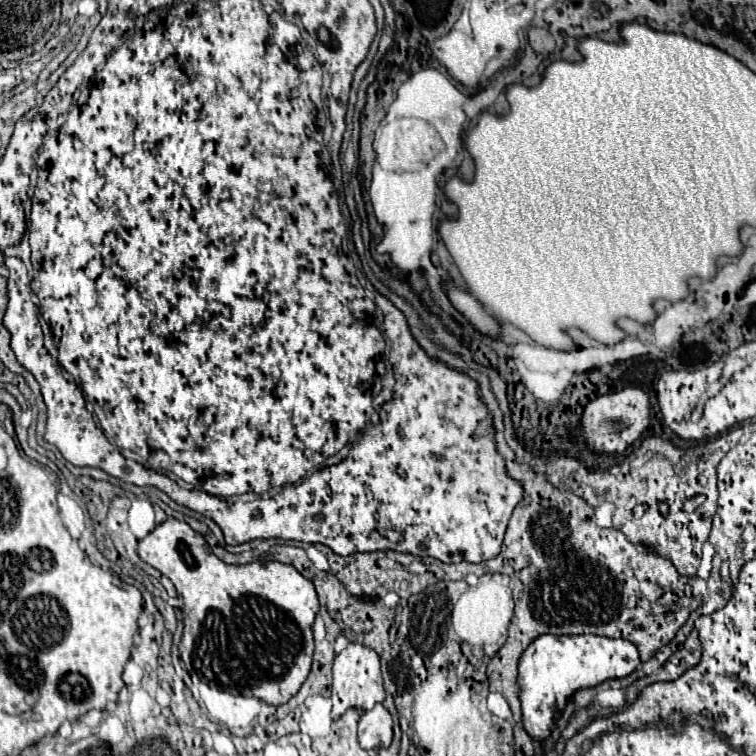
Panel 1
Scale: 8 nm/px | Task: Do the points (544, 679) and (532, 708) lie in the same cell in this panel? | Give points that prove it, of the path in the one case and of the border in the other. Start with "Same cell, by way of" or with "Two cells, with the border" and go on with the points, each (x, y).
Same cell, by way of (535, 694)

